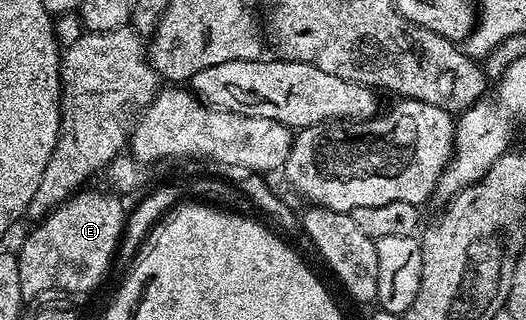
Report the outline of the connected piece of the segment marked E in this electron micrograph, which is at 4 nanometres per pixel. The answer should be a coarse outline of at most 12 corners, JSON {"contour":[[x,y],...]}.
{"contour":[[86,190],[18,249],[20,292],[92,291],[127,222],[119,195]]}

